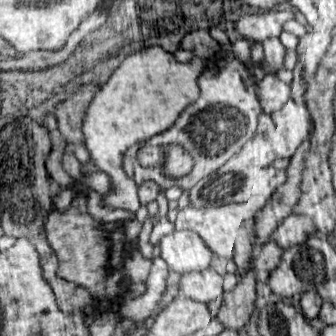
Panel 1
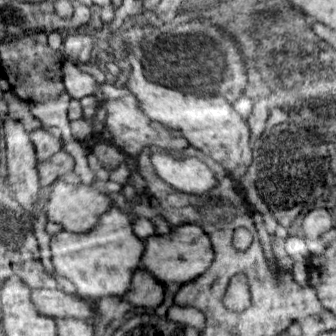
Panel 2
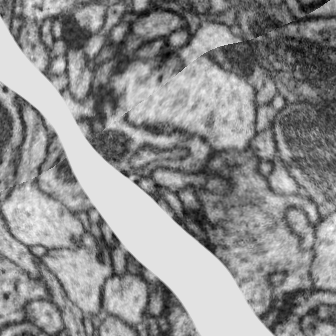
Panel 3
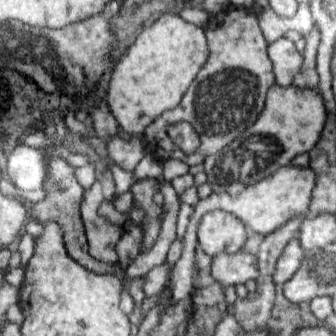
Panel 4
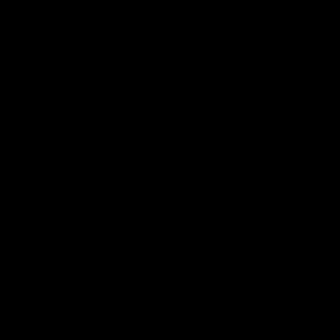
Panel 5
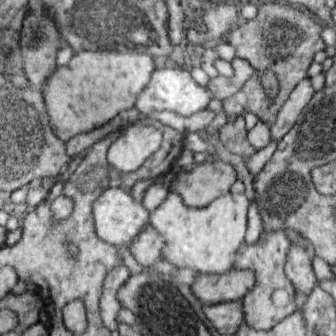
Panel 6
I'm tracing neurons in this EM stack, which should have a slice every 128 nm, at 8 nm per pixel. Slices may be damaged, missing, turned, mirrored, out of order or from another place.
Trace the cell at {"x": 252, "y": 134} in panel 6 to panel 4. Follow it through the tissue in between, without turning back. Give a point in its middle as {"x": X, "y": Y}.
{"x": 286, "y": 6}

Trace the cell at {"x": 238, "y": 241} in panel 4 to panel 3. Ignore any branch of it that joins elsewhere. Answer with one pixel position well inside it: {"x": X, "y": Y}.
{"x": 125, "y": 300}

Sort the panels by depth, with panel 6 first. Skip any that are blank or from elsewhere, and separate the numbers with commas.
6, 2, 3, 1, 4

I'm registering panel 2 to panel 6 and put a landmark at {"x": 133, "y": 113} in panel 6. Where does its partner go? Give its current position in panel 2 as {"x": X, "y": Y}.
{"x": 183, "y": 141}

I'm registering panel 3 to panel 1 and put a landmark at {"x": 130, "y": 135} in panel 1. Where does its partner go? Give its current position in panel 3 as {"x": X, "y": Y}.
{"x": 195, "y": 132}

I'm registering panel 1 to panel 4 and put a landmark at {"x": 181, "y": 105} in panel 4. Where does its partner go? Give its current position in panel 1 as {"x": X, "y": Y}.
{"x": 171, "y": 137}

